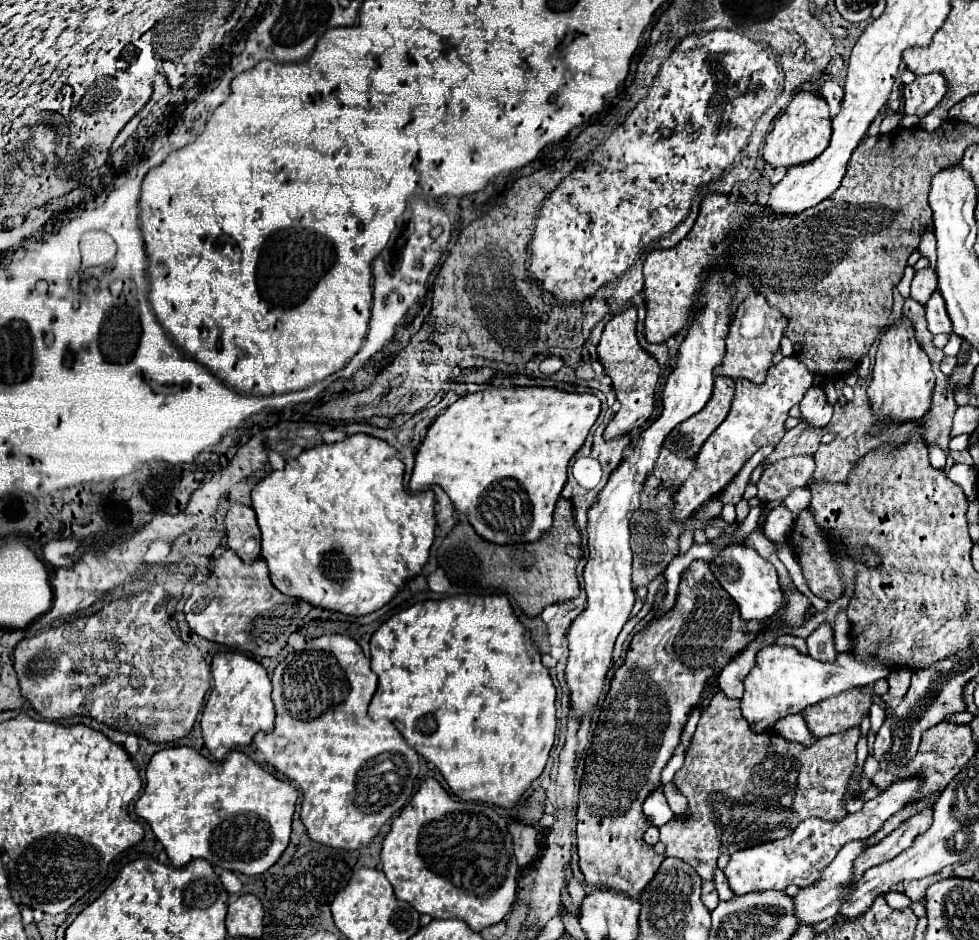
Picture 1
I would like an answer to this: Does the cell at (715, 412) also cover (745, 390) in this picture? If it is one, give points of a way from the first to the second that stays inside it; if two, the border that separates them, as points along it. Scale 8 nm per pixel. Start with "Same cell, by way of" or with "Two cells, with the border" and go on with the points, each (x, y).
Two cells, with the border (696, 459), (704, 442), (722, 424), (730, 411), (735, 394), (735, 379)

